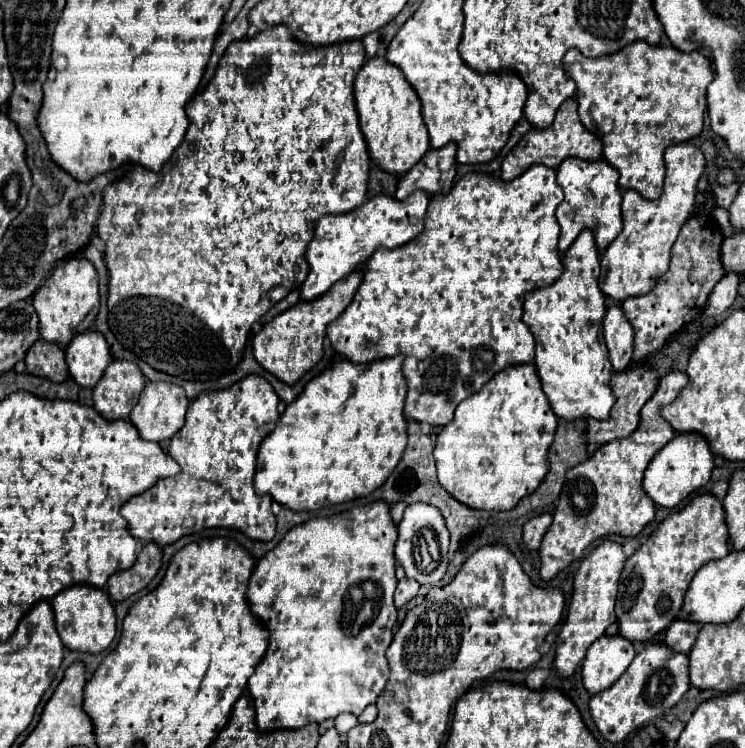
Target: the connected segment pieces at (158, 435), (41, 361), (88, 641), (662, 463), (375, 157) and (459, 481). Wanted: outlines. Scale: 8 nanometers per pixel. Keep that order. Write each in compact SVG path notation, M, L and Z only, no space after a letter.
M147 382L129 420L137 426L141 438L161 442L171 438L185 420L189 400L175 382Z
M39 338L25 356L27 372L35 376L49 378L53 382L63 382L67 378L67 364L65 364L65 352L59 344L51 344L43 338Z
M73 584L71 588L65 588L55 596L51 600L51 606L55 612L57 632L69 650L97 654L113 642L117 634L117 618L113 602L103 588L95 588L89 584Z
M695 432L675 434L675 438L667 442L649 462L643 478L643 490L655 504L675 508L691 492L703 488L709 482L711 470L713 470L713 456L711 450L707 448L707 440L703 440L703 436L695 436Z
M383 56L369 58L359 70L355 78L355 102L361 132L365 134L371 160L385 172L403 176L431 148L429 132L423 124L423 112L415 90L411 88L411 84L407 84L407 80L403 80L403 72L399 72L399 68L395 68L393 64L387 64Z
M517 364L495 374L475 396L455 408L455 418L435 442L439 484L459 502L479 510L511 510L547 474L547 448L559 418L551 412L535 364Z

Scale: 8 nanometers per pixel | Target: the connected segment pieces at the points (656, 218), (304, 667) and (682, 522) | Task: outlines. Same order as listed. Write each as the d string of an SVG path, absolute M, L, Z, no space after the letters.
M691 142L673 144L665 150L665 170L667 174L661 198L647 200L635 190L623 194L623 230L601 254L599 286L613 300L623 302L631 296L647 294L657 284L659 276L663 276L671 264L671 246L675 244L683 222L693 214L697 180L705 170L703 152Z
M375 500L365 506L355 506L343 514L327 516L327 518L311 518L309 522L293 526L285 538L269 550L263 558L257 560L255 570L249 578L249 588L247 588L247 600L251 606L251 612L259 616L259 620L265 624L269 630L269 648L255 668L253 676L249 678L249 692L255 700L255 720L259 730L277 730L277 728L303 728L309 722L323 722L327 718L337 718L343 712L351 714L361 714L367 704L375 704L379 694L383 692L387 680L389 680L389 664L385 658L385 650L389 648L393 640L393 626L397 622L397 608L393 604L393 592L397 588L397 578L395 578L395 540L397 540L397 524L391 518L391 508L389 504L383 504L383 500Z
M699 494L689 504L669 514L649 540L627 558L617 594L619 632L631 642L651 640L679 618L685 592L697 570L709 560L729 554L729 528L721 500L713 494Z

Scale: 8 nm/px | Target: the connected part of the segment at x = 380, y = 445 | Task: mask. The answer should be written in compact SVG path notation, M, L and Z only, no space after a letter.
M403 356L373 360L371 364L351 364L349 360L339 360L315 376L285 408L279 416L279 424L271 430L271 436L267 436L267 440L259 446L255 474L257 494L267 492L279 504L303 512L361 498L379 488L397 466L407 446L407 420L403 416L407 384L401 372L401 362Z

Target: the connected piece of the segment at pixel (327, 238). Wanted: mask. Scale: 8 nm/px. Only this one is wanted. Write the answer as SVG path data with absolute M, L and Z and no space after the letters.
M413 192L407 196L407 200L395 200L387 194L377 194L363 202L359 208L345 212L345 214L327 214L319 218L315 228L315 238L311 240L307 248L307 260L309 260L309 276L301 286L301 298L311 300L319 294L325 294L337 280L353 272L357 266L367 262L367 258L377 248L399 248L407 244L411 238L415 238L423 226L429 206L429 194L427 192Z

